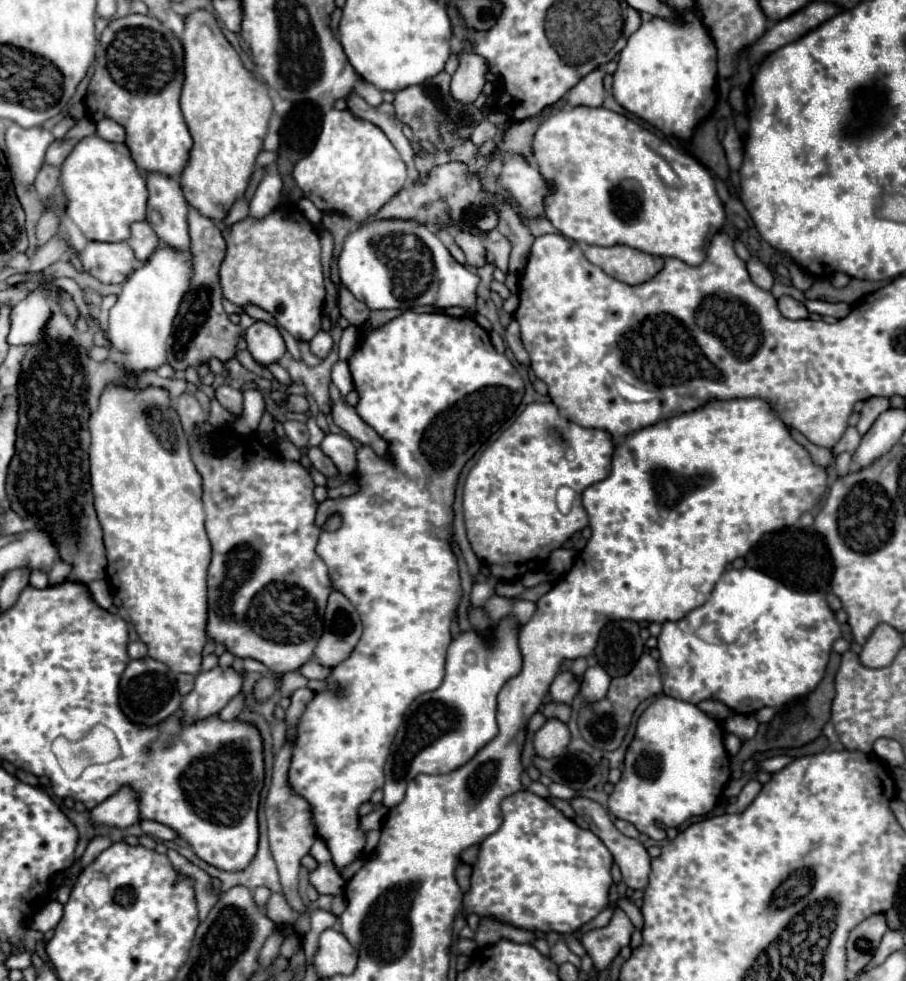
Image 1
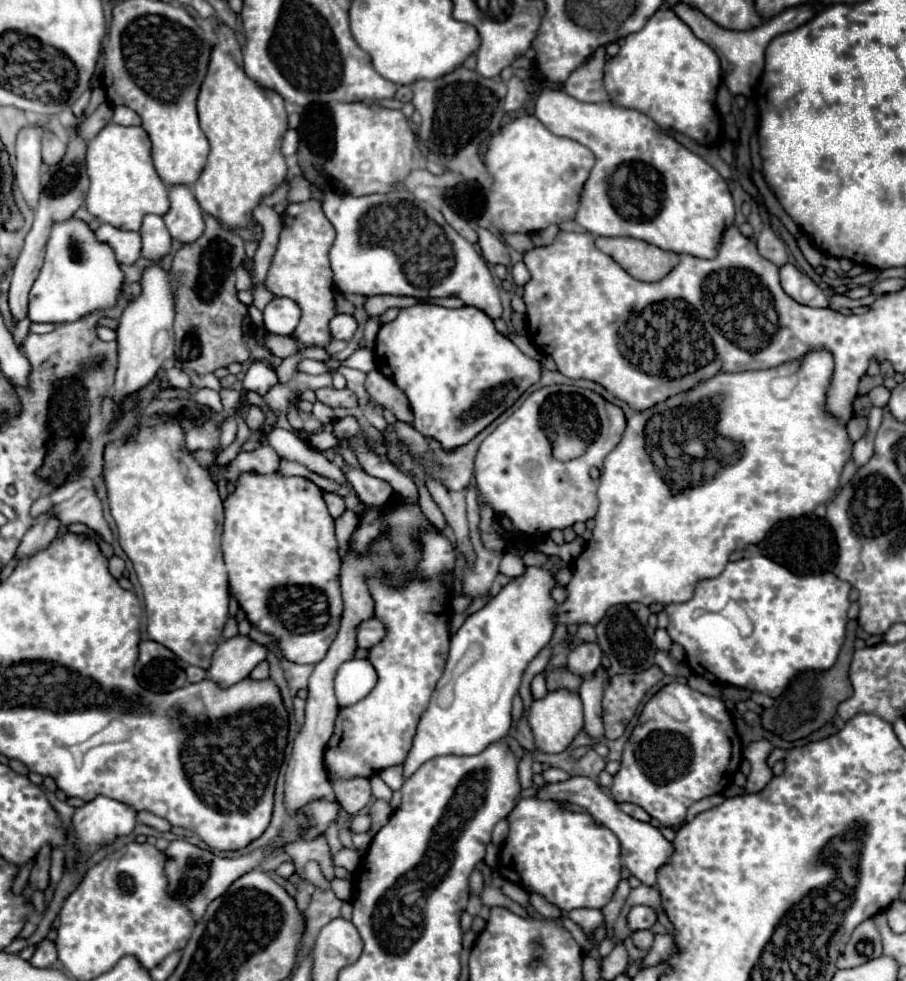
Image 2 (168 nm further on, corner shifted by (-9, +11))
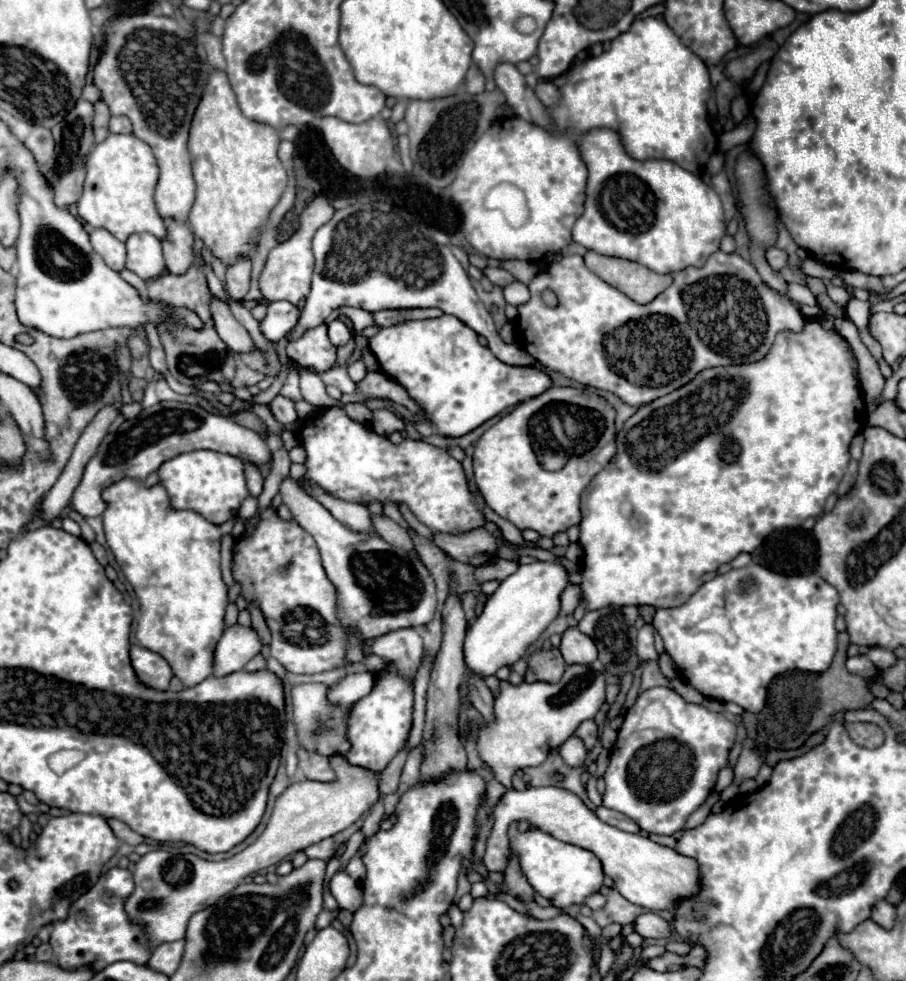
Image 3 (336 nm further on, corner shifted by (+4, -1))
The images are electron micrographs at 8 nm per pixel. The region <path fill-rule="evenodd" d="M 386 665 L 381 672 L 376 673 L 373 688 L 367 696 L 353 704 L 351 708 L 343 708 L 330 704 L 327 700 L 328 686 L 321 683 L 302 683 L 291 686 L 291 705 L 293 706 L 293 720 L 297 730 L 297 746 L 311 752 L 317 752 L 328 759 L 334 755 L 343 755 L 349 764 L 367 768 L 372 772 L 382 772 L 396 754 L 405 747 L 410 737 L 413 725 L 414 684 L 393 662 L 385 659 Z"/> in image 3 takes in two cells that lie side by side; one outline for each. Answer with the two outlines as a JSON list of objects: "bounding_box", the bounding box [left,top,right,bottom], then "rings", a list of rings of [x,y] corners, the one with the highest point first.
[{"bounding_box":[343,659,414,772],"rings":[[[385,659],[386,665],[376,673],[373,688],[367,696],[353,704],[345,723],[345,735],[349,749],[343,758],[354,766],[382,772],[396,754],[405,747],[413,725],[414,684],[393,662]]]},{"bounding_box":[291,683,351,759],"rings":[[[302,683],[291,686],[291,705],[297,730],[297,746],[331,759],[334,755],[344,755],[349,749],[345,735],[345,723],[351,708],[330,704],[327,700],[327,692],[327,684]]]}]

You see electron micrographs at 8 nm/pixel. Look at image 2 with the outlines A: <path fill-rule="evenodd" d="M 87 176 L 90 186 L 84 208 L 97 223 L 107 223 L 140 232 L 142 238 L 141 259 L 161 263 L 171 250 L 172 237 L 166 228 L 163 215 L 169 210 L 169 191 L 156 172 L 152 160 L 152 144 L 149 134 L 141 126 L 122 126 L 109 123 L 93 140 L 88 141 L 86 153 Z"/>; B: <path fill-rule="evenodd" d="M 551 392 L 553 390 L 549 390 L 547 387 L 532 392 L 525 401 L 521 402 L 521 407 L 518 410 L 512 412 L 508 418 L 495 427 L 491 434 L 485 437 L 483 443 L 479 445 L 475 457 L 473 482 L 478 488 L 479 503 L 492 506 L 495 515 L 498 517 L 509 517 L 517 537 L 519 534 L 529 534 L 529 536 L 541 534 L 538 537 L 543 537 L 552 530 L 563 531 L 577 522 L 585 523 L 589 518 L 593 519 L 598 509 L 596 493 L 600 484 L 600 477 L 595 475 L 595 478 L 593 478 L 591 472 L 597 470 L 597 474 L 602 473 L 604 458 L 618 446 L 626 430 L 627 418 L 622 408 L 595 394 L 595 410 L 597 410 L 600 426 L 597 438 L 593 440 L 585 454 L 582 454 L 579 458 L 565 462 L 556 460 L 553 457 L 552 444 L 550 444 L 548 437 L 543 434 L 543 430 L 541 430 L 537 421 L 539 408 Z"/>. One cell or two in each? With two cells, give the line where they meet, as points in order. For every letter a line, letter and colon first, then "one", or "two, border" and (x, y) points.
A: two, border (162, 217), (158, 214), (148, 213), (141, 220), (138, 231)
B: one

